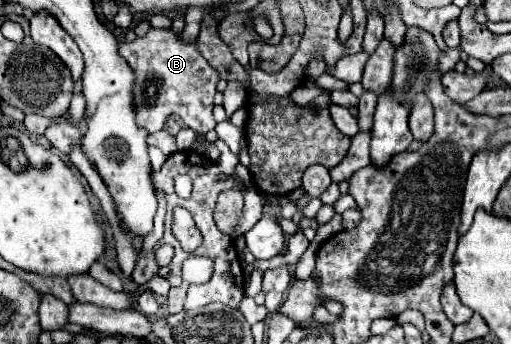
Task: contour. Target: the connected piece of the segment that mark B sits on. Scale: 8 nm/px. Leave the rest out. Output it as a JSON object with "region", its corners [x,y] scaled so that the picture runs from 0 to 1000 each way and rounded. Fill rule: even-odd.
{"region":[[[337,78],[294,90],[262,119],[235,119],[235,160],[266,206],[266,299],[270,352],[294,387],[313,381],[329,334],[352,334],[356,352],[384,387],[407,387],[423,352],[415,340],[419,270],[431,235],[427,206],[391,160],[384,119],[360,119]]]}

